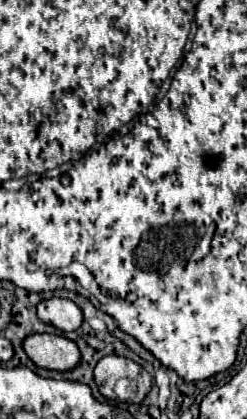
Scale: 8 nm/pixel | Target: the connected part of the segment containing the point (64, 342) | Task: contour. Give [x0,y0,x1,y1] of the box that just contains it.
[23,333,79,371]

